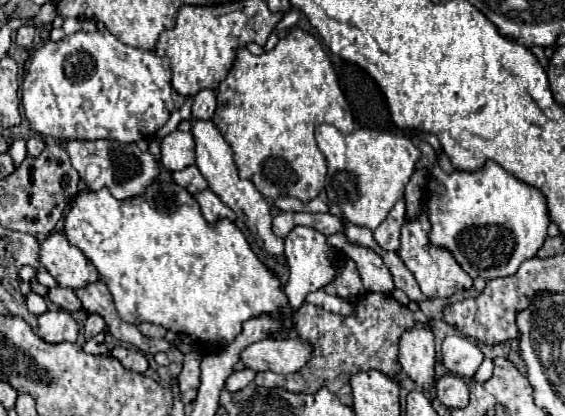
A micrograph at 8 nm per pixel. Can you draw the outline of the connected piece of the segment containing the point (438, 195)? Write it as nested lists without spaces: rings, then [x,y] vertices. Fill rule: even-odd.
[[[485,161],[485,165],[473,173],[453,171],[451,175],[445,173],[439,165],[433,165],[433,169],[429,171],[429,181],[425,185],[425,205],[431,223],[429,241],[435,247],[447,249],[471,279],[483,277],[485,281],[489,281],[513,275],[523,261],[535,257],[535,253],[547,239],[549,213],[545,197],[539,189],[533,189],[531,185],[525,185],[523,181],[515,179],[495,161]]]

